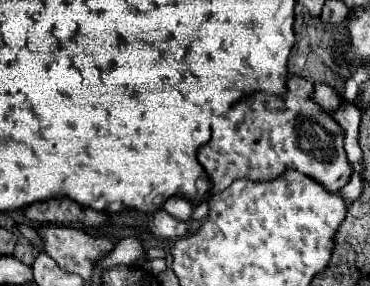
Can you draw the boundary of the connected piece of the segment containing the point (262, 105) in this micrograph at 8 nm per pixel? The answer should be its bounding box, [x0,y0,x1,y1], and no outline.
[198,78,352,194]

